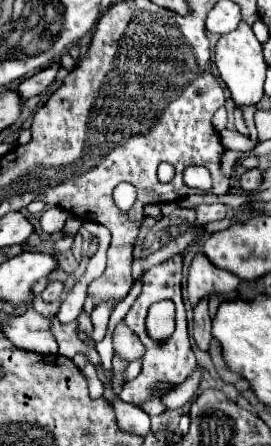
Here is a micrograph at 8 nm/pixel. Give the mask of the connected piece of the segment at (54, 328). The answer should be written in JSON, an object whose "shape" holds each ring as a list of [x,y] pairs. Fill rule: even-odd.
{"shape":[[[50,316],[50,332],[54,334],[58,346],[60,346],[60,354],[66,356],[66,358],[72,358],[76,352],[84,352],[88,354],[90,362],[96,366],[100,364],[100,356],[96,352],[96,348],[90,348],[86,346],[78,336],[76,336],[76,324],[70,322],[70,324],[60,324],[60,320],[56,316]]]}

